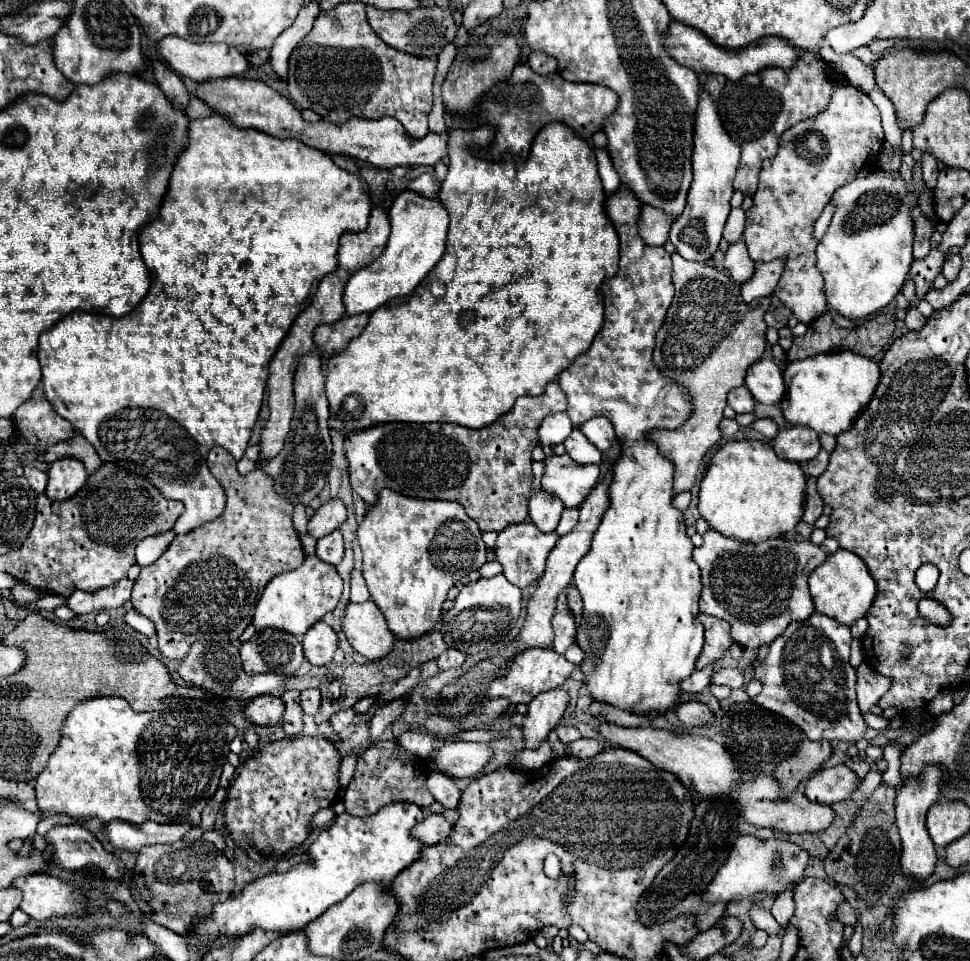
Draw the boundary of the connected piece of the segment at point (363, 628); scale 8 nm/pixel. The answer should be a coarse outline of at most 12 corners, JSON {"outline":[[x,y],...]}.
{"outline":[[373,601],[349,603],[341,629],[369,659],[385,657],[395,637]]}

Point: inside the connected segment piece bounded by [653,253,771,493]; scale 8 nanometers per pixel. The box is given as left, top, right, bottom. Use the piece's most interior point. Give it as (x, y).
(702, 346)

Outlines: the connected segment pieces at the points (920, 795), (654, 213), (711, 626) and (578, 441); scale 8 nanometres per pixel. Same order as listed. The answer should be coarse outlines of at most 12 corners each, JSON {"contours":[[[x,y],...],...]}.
{"contours":[[[927,765],[895,799],[901,873],[925,881],[937,853],[925,829],[943,771]],[[651,207],[641,209],[641,237],[665,245],[673,217]],[[699,615],[705,645],[695,663],[703,669],[731,647],[731,625]],[[581,431],[563,441],[565,453],[581,465],[601,461],[601,451]]]}

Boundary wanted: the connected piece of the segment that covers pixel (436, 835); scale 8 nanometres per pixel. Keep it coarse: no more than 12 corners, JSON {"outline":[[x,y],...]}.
{"outline":[[431,813],[411,837],[435,845],[451,835],[453,825]]}

